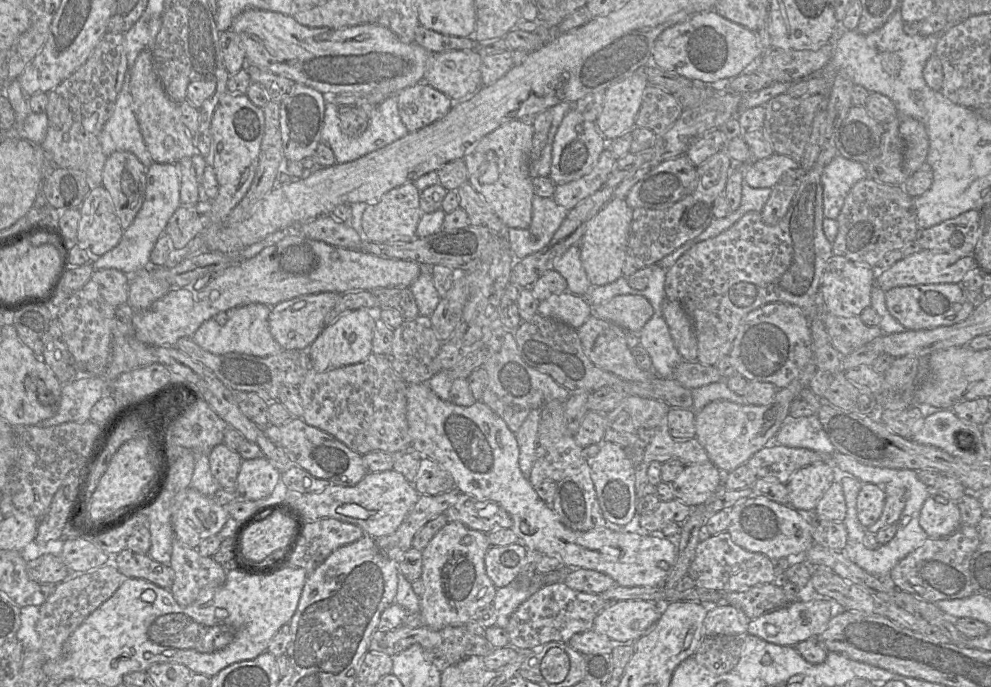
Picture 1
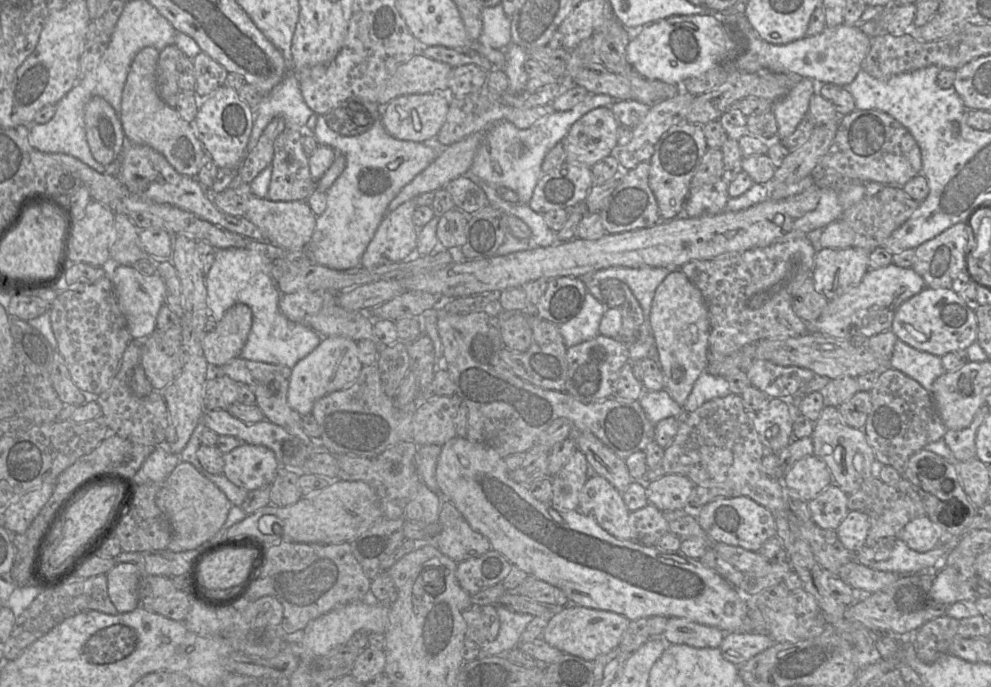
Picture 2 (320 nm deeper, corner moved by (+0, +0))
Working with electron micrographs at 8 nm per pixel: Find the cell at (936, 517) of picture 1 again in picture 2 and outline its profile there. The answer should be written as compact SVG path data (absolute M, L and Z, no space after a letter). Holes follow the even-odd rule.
M923 515L908 522L897 537L912 550L926 552L939 544L940 531L927 515Z

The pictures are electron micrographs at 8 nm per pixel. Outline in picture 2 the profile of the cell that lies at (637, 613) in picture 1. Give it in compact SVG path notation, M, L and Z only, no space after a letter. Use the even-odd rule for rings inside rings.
M569 604L553 614L541 638L563 654L594 661L619 646L629 622L628 618L615 612Z

